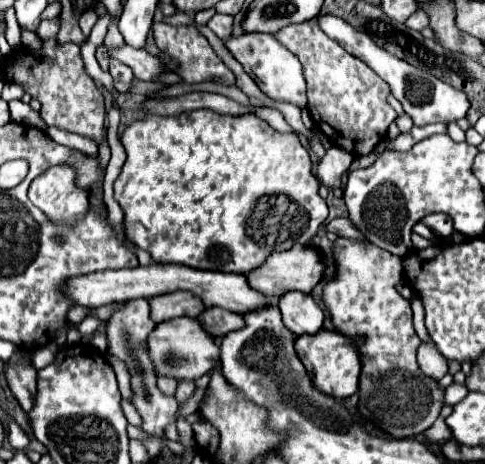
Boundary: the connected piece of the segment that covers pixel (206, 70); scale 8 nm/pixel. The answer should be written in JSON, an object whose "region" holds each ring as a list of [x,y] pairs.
{"region":[[[154,21],[152,23],[152,33],[154,33],[154,41],[160,47],[160,51],[166,53],[168,57],[172,57],[178,63],[174,71],[184,79],[184,83],[202,83],[202,81],[206,81],[210,77],[222,77],[224,85],[234,85],[236,83],[230,69],[214,53],[212,45],[196,29],[196,25],[168,25],[164,21]]]}

